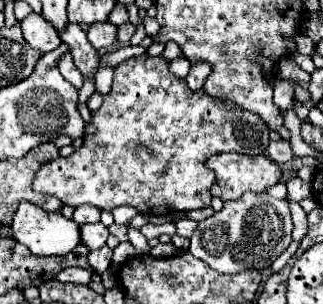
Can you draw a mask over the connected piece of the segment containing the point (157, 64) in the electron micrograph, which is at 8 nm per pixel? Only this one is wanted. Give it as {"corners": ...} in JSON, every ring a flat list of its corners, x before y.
{"corners":[[140,55,114,67,112,91,104,95,100,109,92,111,84,127,82,147,70,157,58,157,42,165,34,175,34,191,54,195,70,207,90,203,98,209,112,211,118,205,130,205,148,217,202,209,210,205,210,187,214,183,214,173,204,167,204,161,224,151,262,155,268,147,268,133,266,123,258,115,238,109,236,105,224,105,202,93,202,89,190,91,184,79,168,71,168,61,164,57]]}

